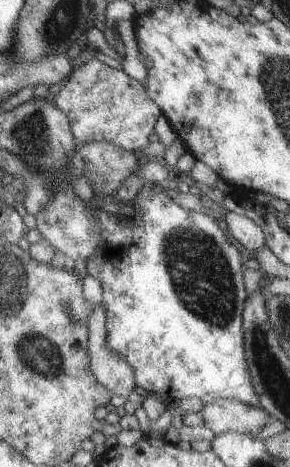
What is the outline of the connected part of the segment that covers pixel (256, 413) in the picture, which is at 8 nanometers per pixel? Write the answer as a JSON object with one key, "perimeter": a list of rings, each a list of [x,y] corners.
{"perimeter":[[[218,398],[204,404],[197,415],[202,418],[204,427],[210,429],[214,435],[228,431],[253,435],[271,421],[263,409],[258,410],[242,402]]]}

